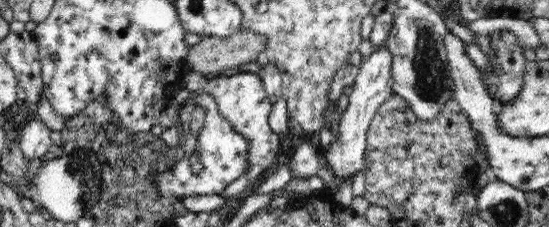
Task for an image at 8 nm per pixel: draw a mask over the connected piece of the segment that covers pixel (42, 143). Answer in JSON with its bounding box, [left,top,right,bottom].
[19,116,53,160]

